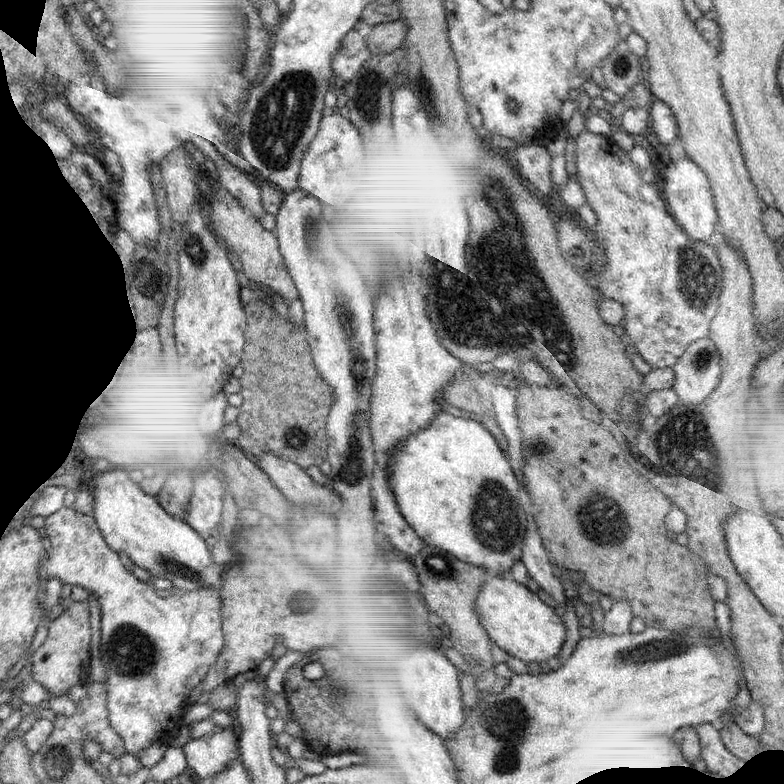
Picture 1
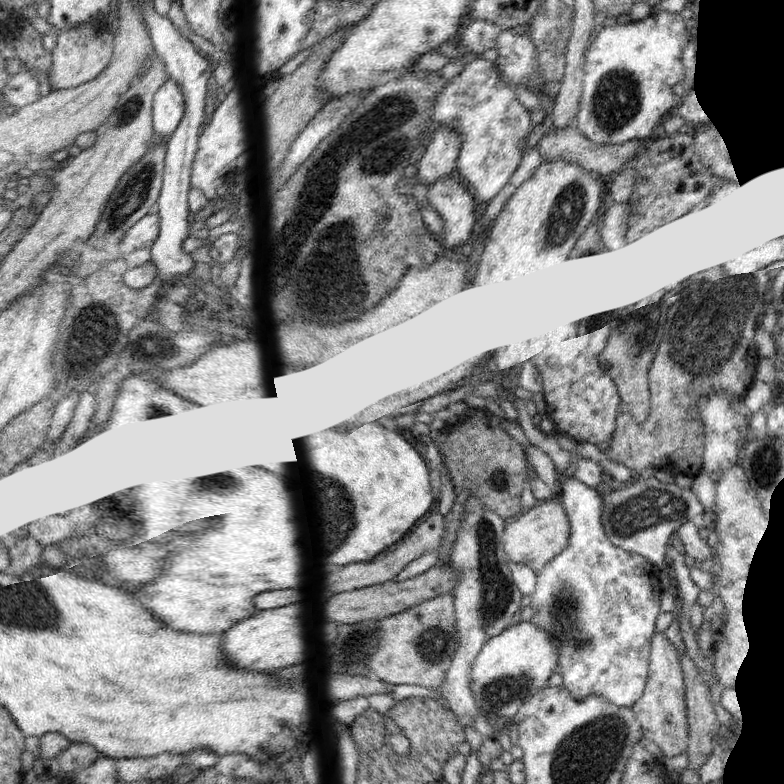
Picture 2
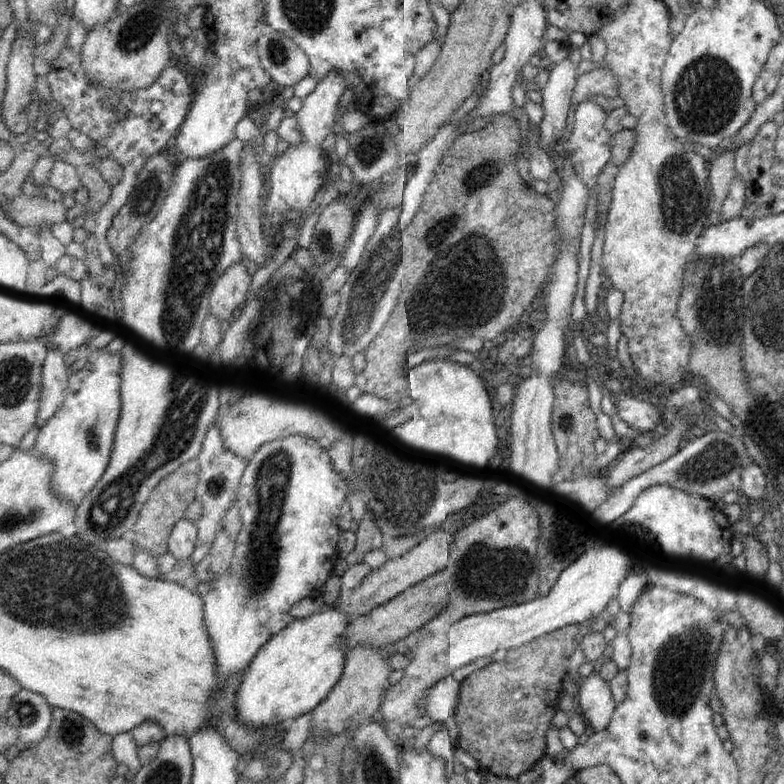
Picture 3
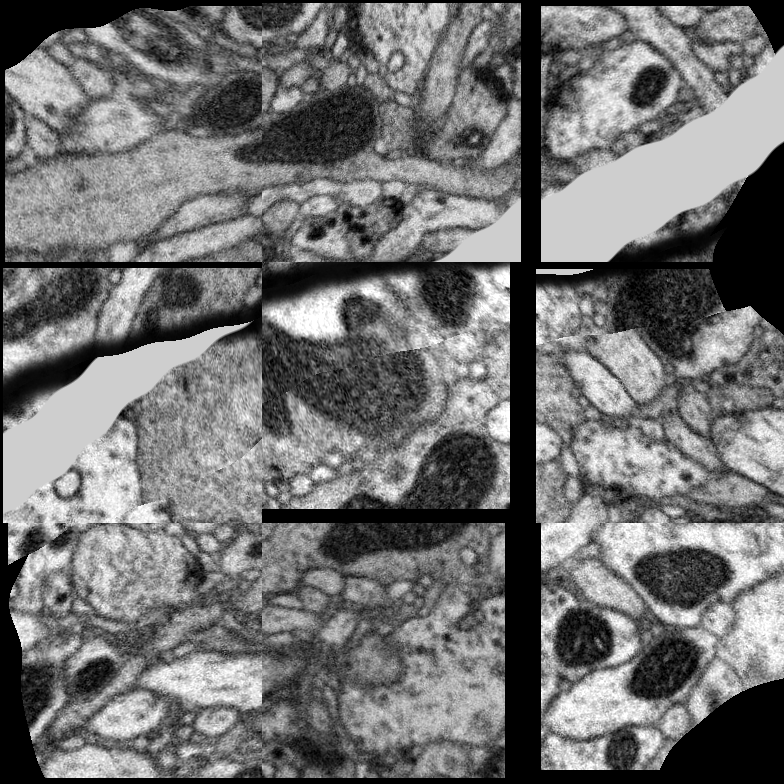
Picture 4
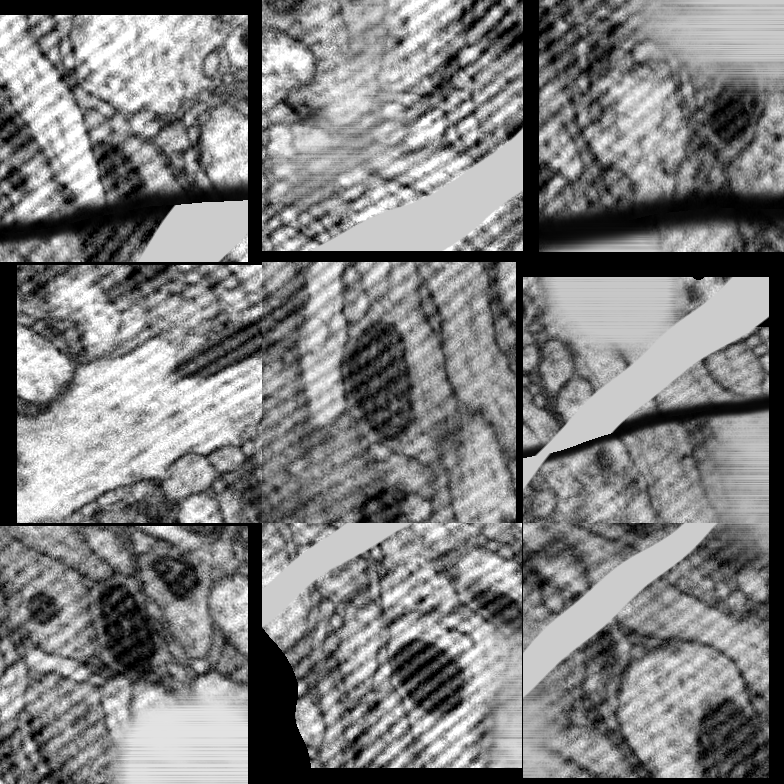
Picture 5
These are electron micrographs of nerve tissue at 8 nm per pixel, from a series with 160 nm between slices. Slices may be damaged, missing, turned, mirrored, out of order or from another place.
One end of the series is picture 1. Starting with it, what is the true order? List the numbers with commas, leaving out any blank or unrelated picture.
1, 5, 2, 3, 4

